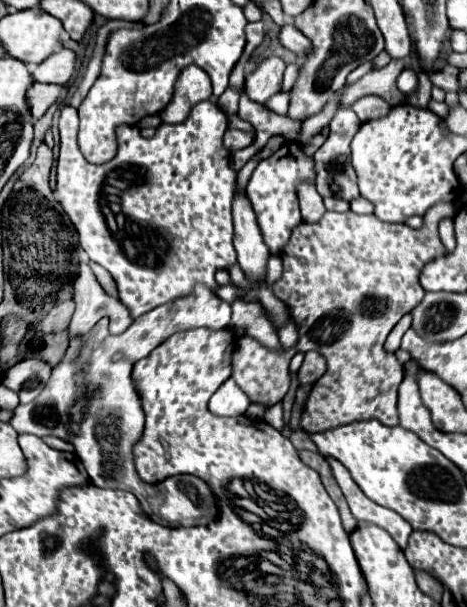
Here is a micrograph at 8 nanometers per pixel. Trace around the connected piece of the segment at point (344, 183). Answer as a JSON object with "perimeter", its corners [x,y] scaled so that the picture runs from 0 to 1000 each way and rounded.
{"perimeter":[[[726,178],[717,194],[704,201],[709,221],[700,224],[696,237],[675,250],[675,277],[679,277],[679,316],[696,326],[696,323],[713,323],[713,326],[730,326],[730,329],[760,329],[769,326],[769,310],[764,310],[764,287],[756,280],[752,270],[752,227],[760,224],[760,217],[769,214],[773,198],[764,194],[764,188],[756,188],[752,178]]]}

